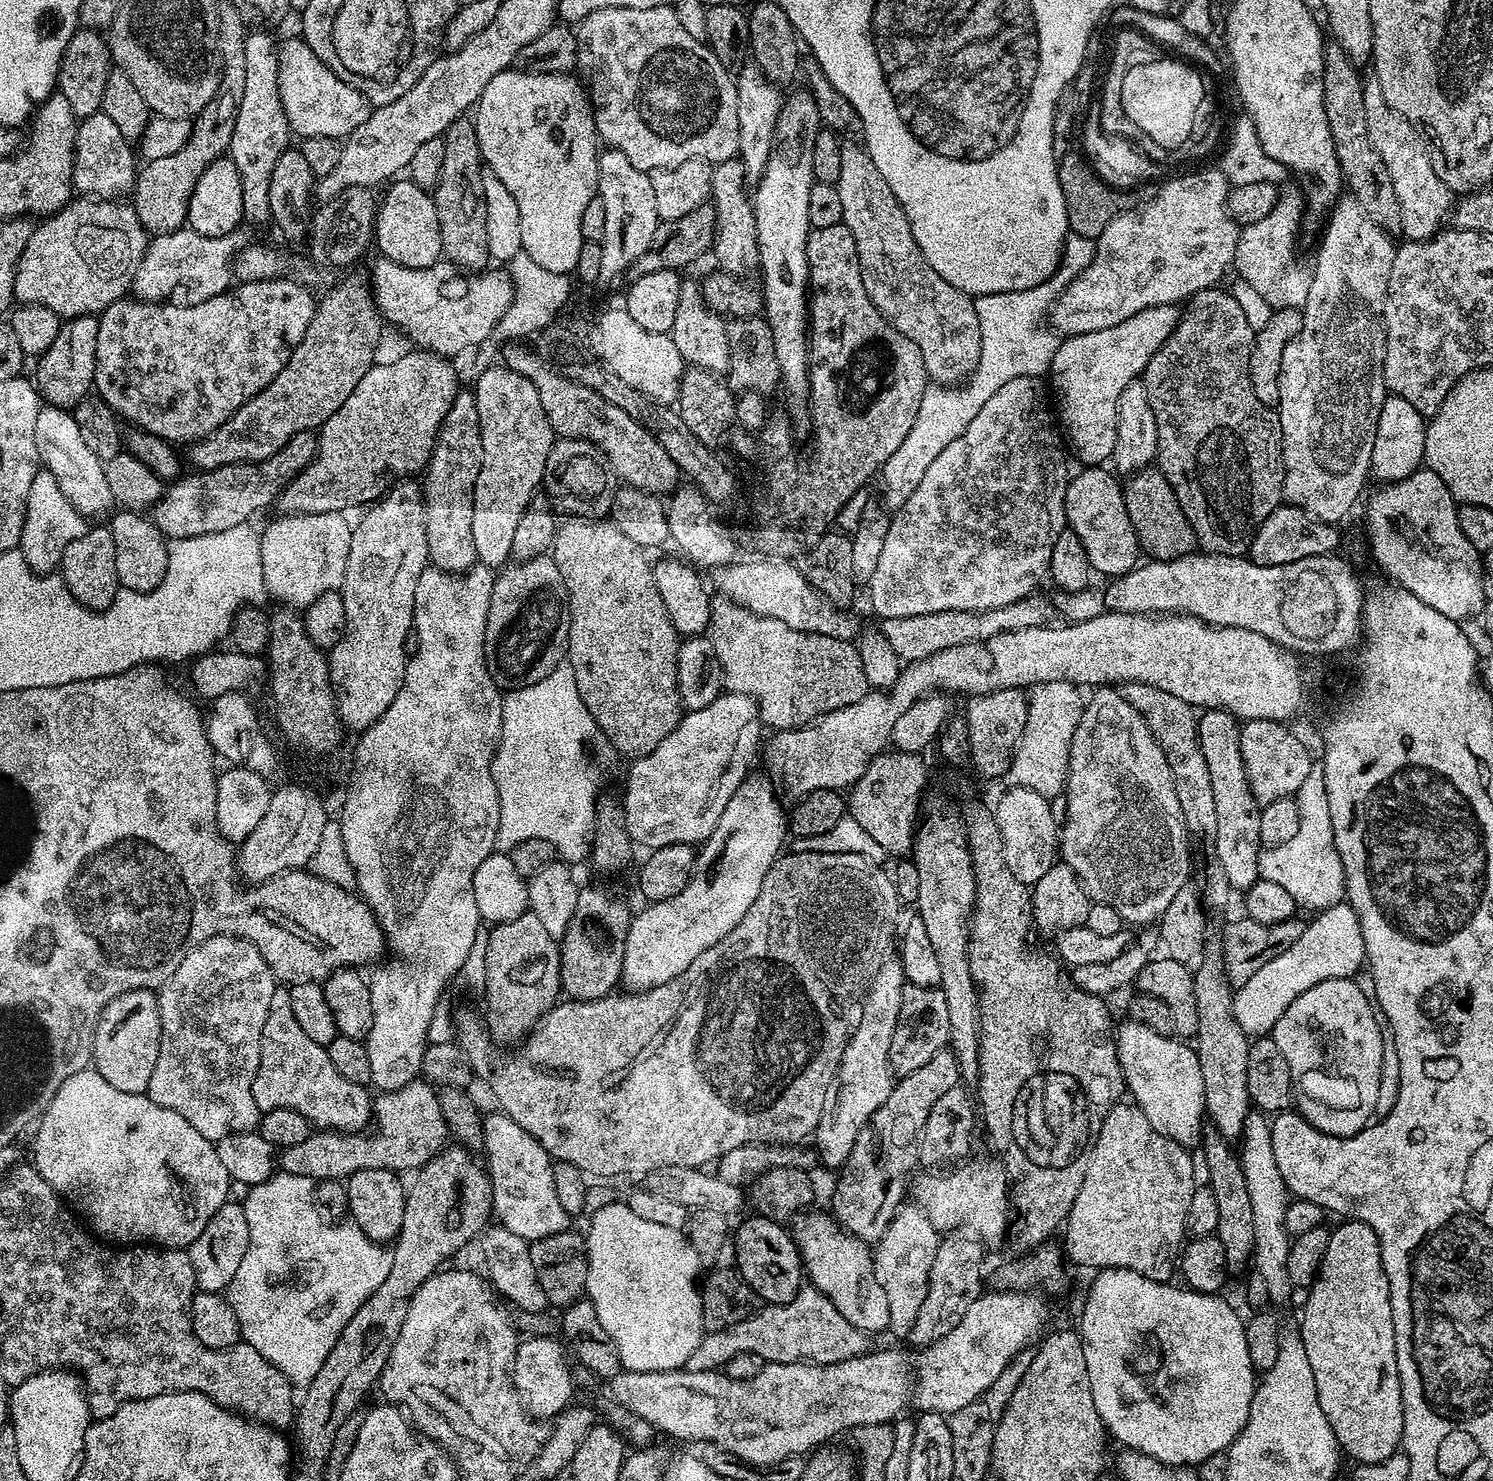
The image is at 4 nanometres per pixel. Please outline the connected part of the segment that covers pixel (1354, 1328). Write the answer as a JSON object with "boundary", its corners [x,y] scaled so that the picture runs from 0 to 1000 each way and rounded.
{"boundary":[[[916,823],[903,824],[889,833],[888,847],[879,869],[875,870],[873,889],[869,901],[880,925],[880,936],[883,939],[883,949],[894,966],[901,984],[906,983],[908,989],[920,989],[931,984],[938,977],[940,971],[940,950],[936,928],[936,914],[934,906],[932,874],[926,855],[924,837]]]}

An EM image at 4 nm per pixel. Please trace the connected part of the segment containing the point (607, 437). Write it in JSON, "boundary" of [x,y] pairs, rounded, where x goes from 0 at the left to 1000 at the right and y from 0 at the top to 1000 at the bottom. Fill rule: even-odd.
{"boundary":[[[351,231],[338,232],[337,248],[358,258],[358,263],[360,263],[360,269],[363,271],[363,277],[366,277],[366,282],[373,295],[399,300],[412,323],[421,330],[437,334],[447,334],[456,326],[457,319],[449,307],[446,307],[439,295],[427,288],[427,285],[425,285],[425,282],[422,282],[419,277],[414,277],[414,274],[398,266],[398,263],[380,257],[361,237],[356,238],[352,233]]]}

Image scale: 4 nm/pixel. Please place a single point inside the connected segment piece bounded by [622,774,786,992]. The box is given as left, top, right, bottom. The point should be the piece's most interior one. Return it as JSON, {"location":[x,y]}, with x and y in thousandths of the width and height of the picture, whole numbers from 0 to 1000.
{"location":[445,633]}

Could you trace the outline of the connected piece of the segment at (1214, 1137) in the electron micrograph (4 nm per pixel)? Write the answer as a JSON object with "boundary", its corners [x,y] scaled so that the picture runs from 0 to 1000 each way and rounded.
{"boundary":[[[814,763],[807,764],[805,768],[806,775],[806,786],[809,788],[808,799],[816,814],[816,828],[813,833],[821,841],[823,860],[828,860],[831,858],[833,860],[839,850],[841,833],[839,815],[837,814],[837,804],[835,802],[831,782],[829,776],[823,770],[819,770]]]}

